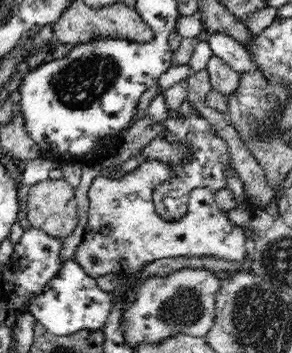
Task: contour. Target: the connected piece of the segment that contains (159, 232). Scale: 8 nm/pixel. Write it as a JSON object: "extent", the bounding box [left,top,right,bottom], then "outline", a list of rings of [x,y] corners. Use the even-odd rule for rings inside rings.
{"extent":[75,159,248,281],"outline":[[[147,159],[136,171],[120,179],[97,177],[89,187],[89,214],[82,243],[75,249],[75,260],[90,277],[114,273],[121,278],[137,281],[134,273],[156,259],[171,257],[214,257],[226,261],[248,260],[248,235],[236,225],[227,212],[214,202],[211,190],[192,190],[187,203],[187,214],[176,220],[160,217],[152,193],[158,183],[170,177],[170,166]]]}

